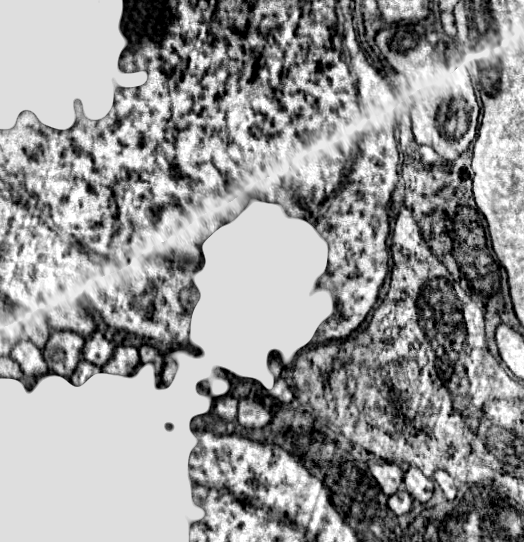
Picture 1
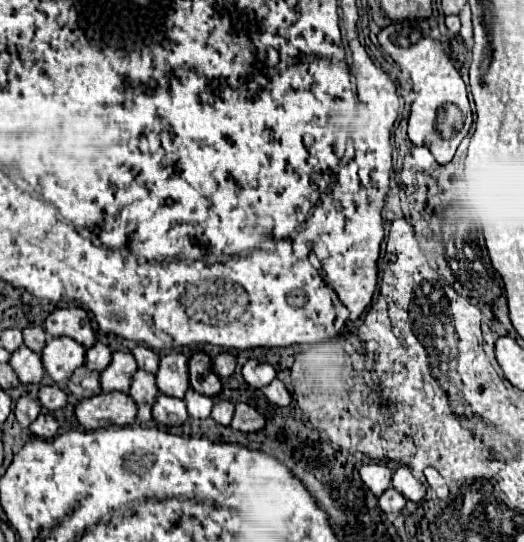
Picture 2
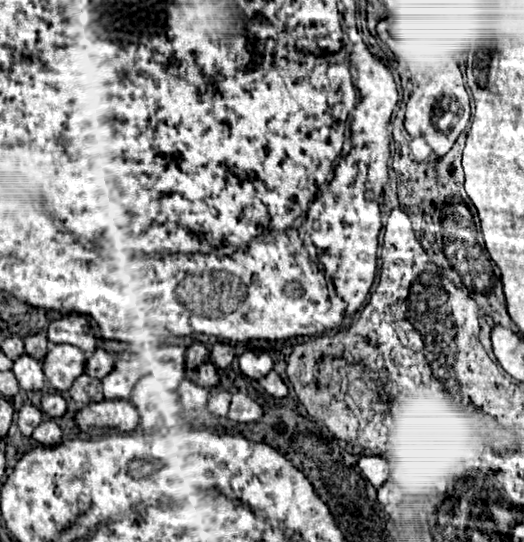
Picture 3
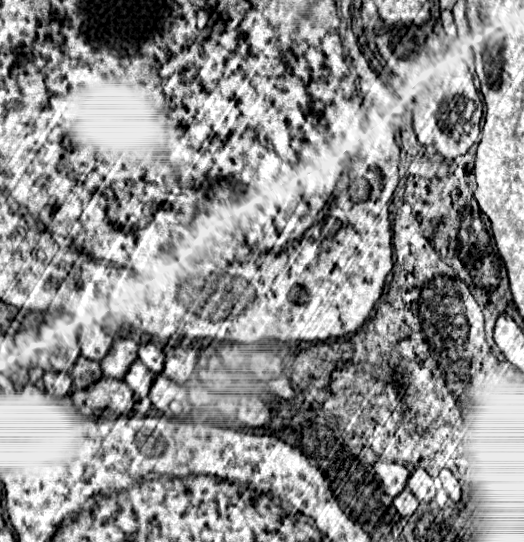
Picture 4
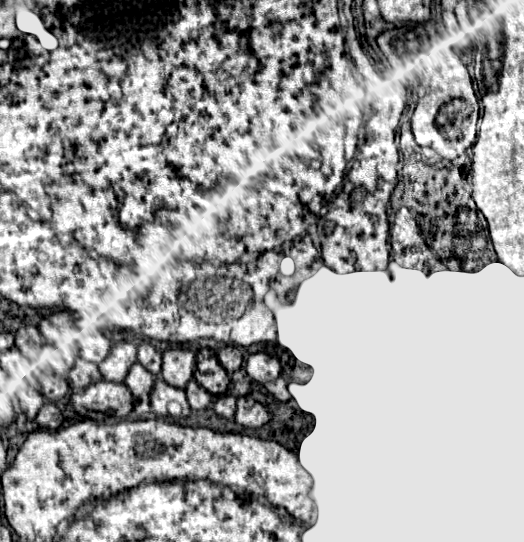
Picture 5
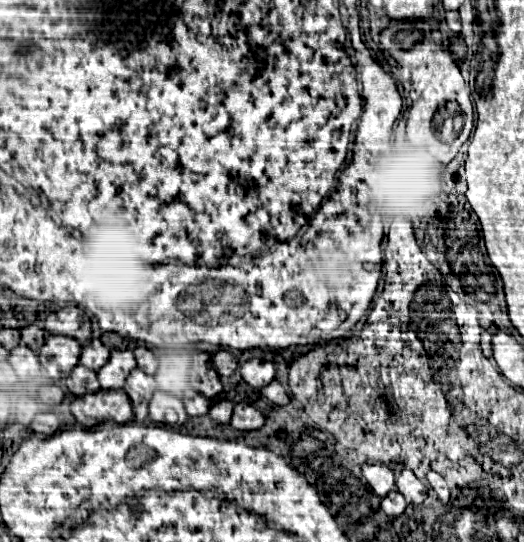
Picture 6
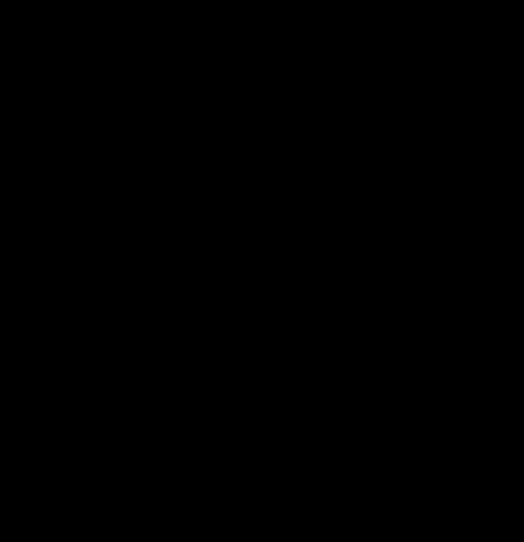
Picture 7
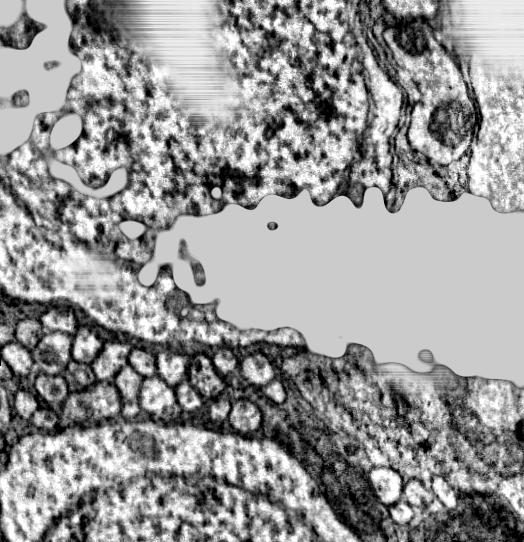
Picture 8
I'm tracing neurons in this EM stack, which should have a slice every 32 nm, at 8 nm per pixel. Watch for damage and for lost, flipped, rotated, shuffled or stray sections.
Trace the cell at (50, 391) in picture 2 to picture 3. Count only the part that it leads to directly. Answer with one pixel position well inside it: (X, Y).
(54, 404)

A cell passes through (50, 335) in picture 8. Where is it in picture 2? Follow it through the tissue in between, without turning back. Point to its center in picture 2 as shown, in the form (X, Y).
(61, 356)

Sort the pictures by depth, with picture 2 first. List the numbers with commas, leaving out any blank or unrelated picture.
2, 3, 6, 1, 5, 4, 8

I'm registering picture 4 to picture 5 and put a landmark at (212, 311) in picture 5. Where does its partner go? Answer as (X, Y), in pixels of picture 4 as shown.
(215, 309)

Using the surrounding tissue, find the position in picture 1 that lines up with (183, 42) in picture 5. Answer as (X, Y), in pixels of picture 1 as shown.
(182, 41)

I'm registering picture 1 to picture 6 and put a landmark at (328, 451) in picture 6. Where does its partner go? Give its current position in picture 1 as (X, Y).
(334, 448)

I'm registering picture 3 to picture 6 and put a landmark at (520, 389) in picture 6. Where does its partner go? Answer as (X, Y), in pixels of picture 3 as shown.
(518, 380)

